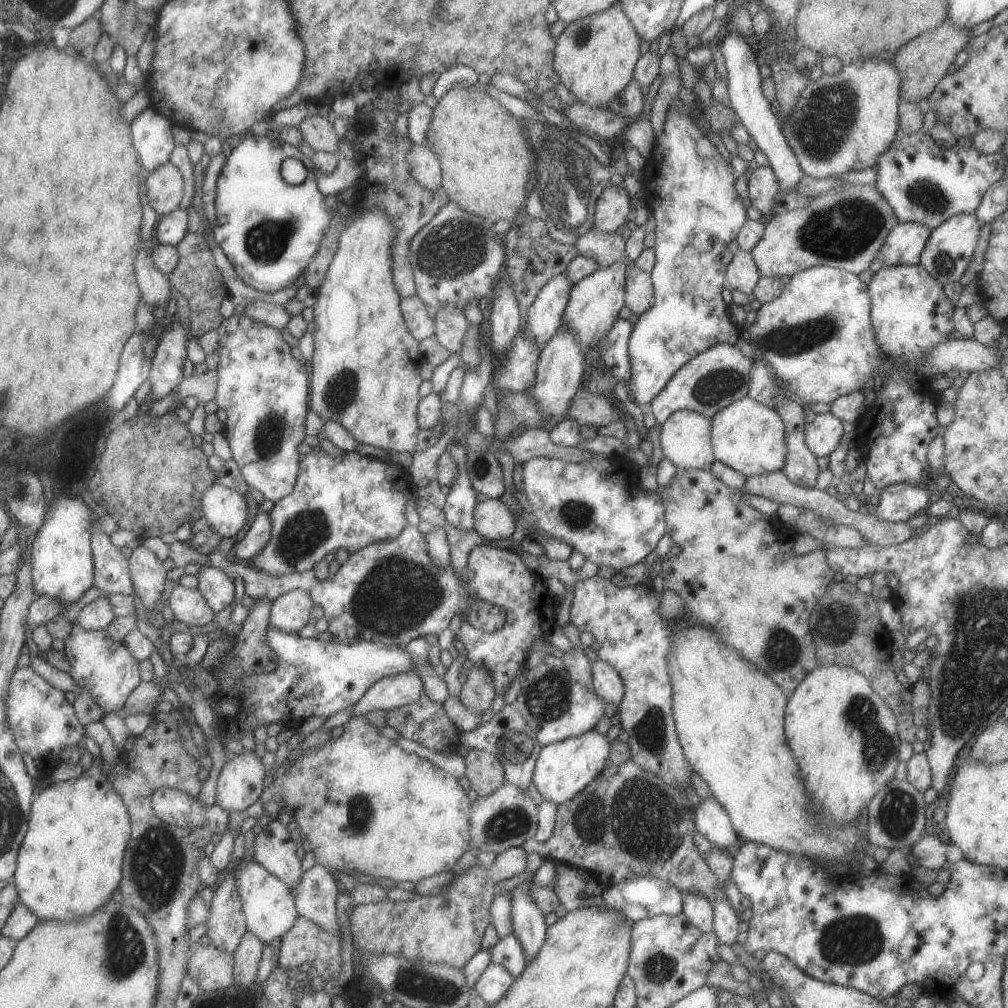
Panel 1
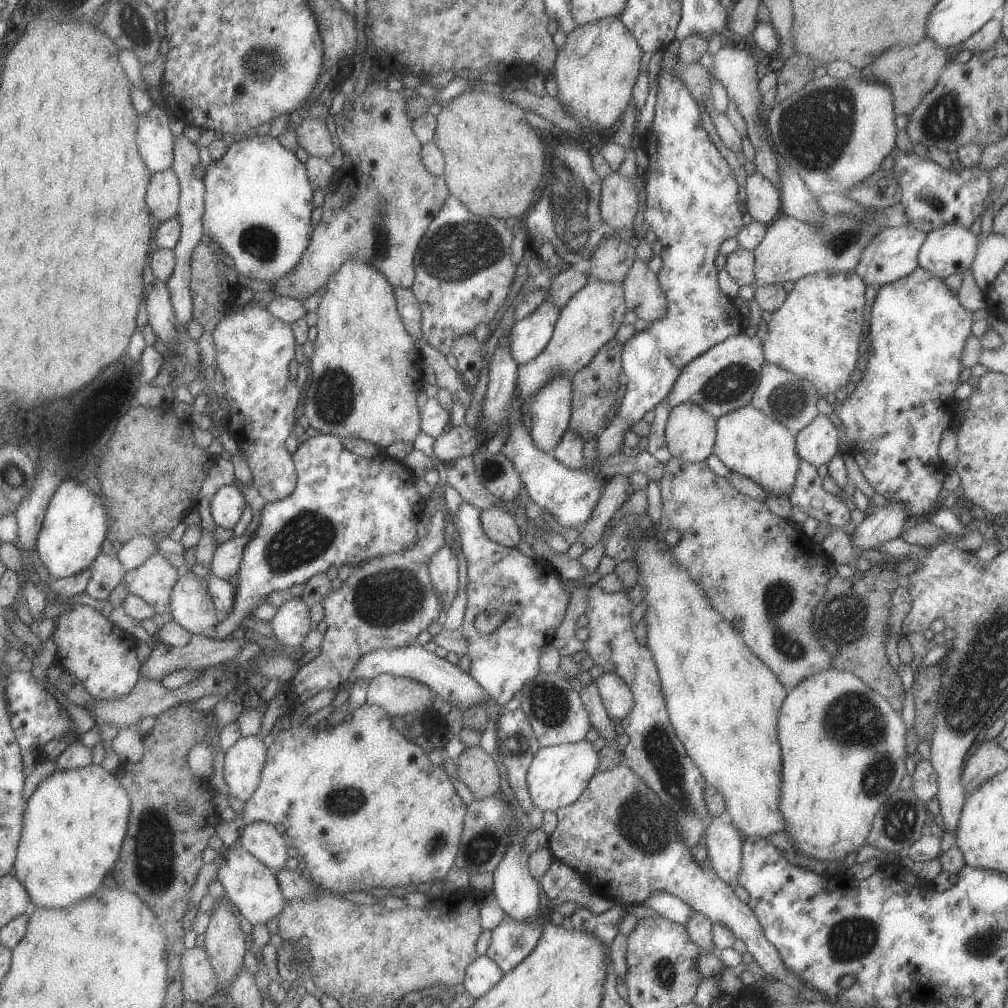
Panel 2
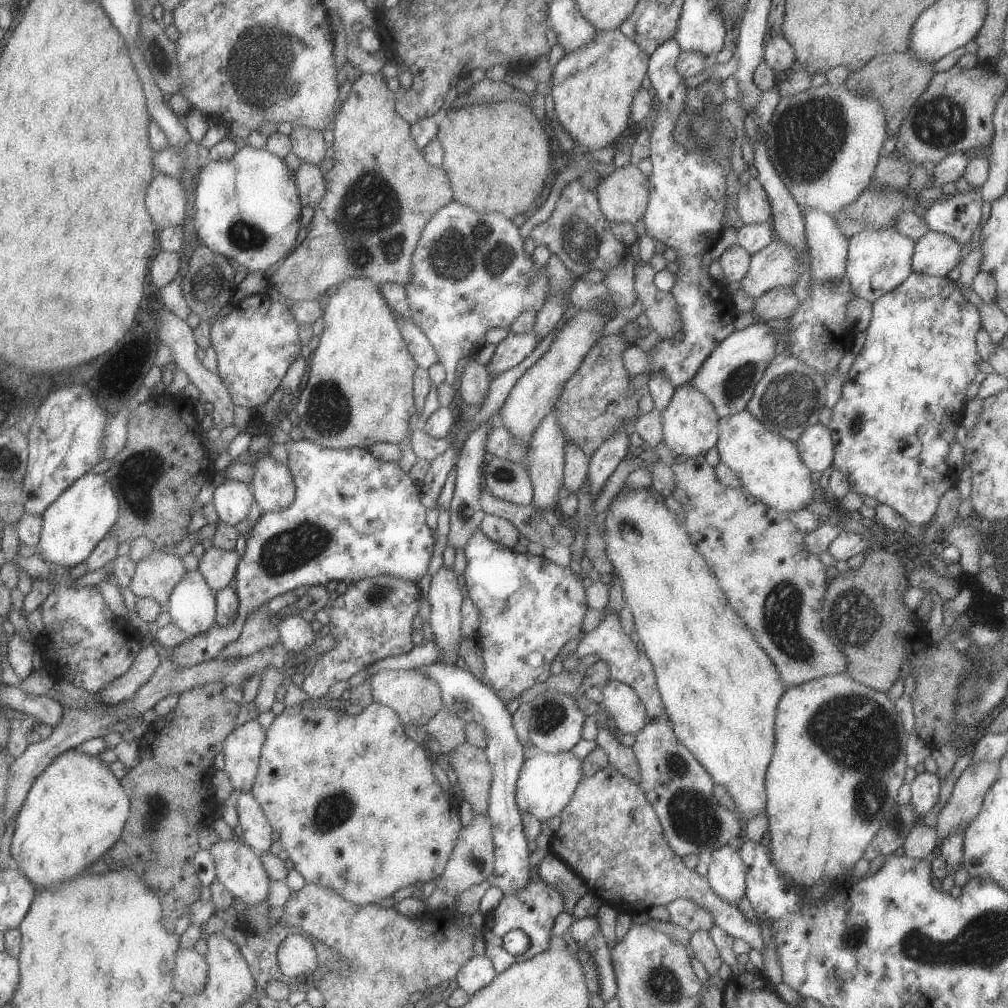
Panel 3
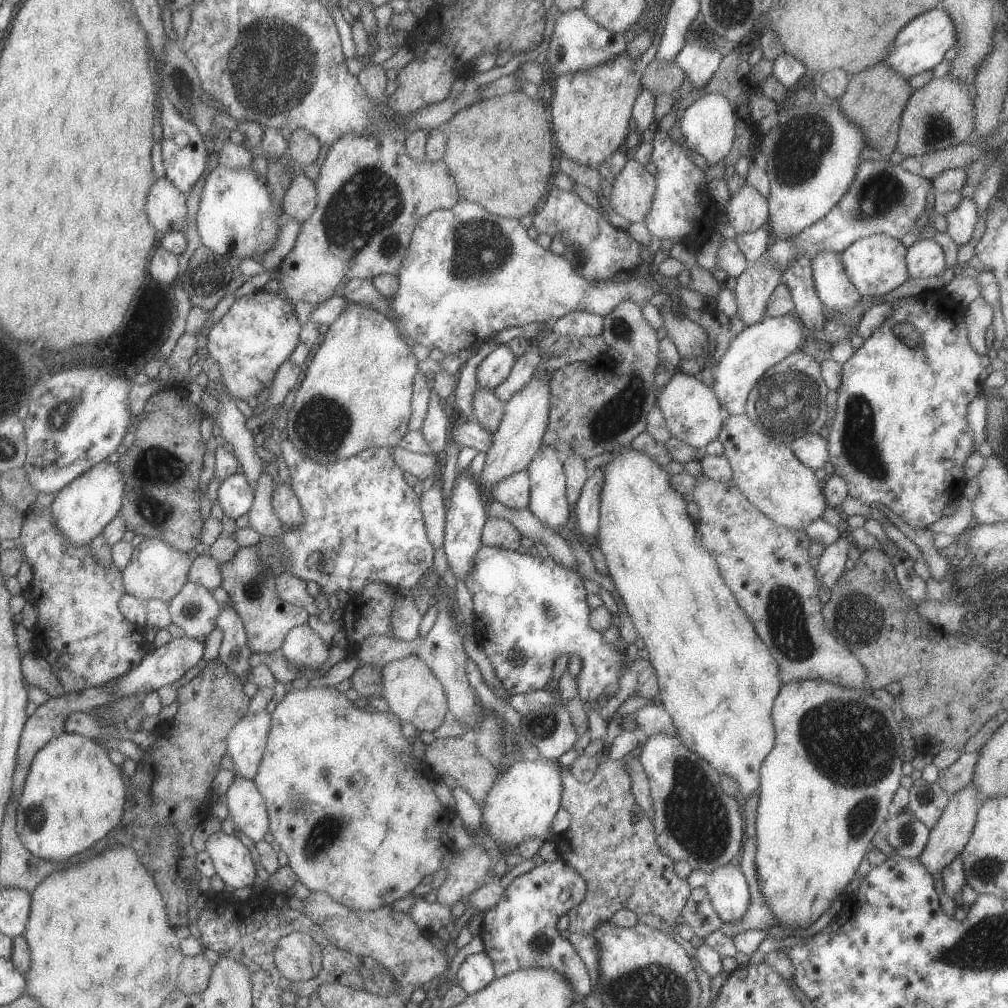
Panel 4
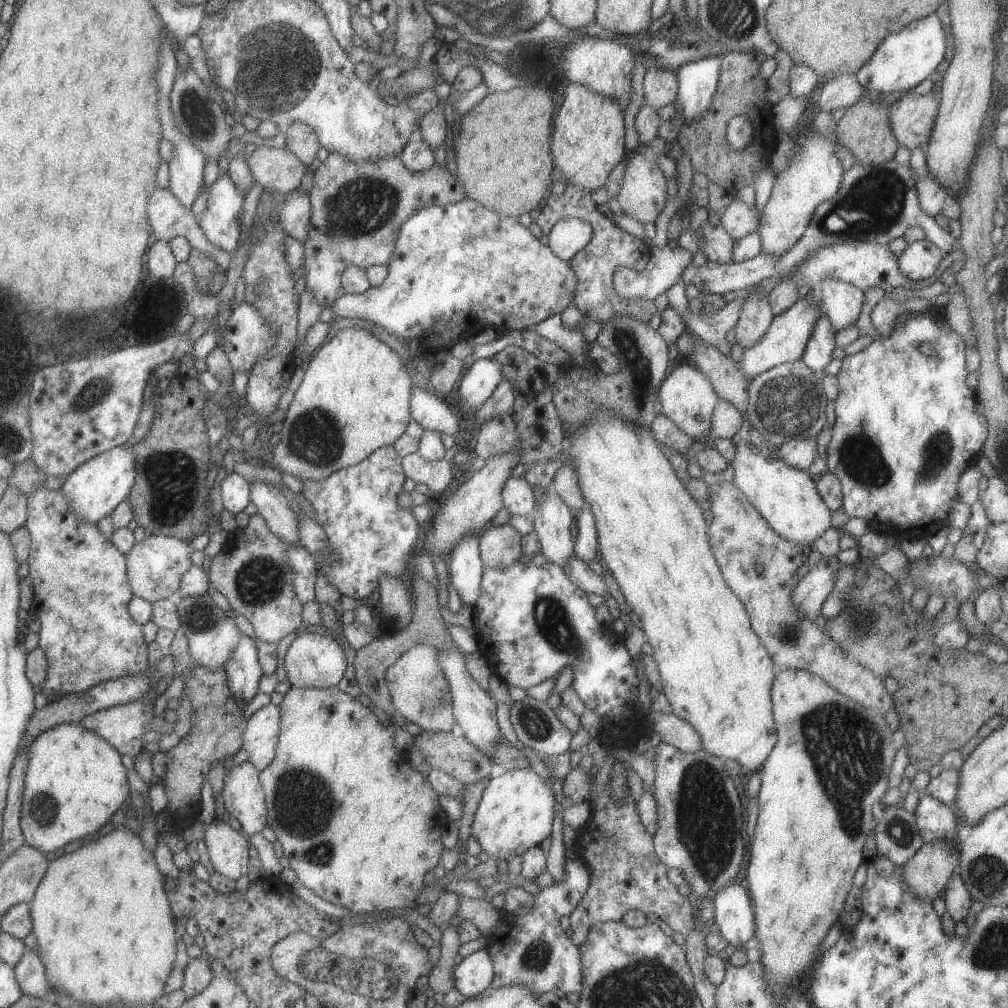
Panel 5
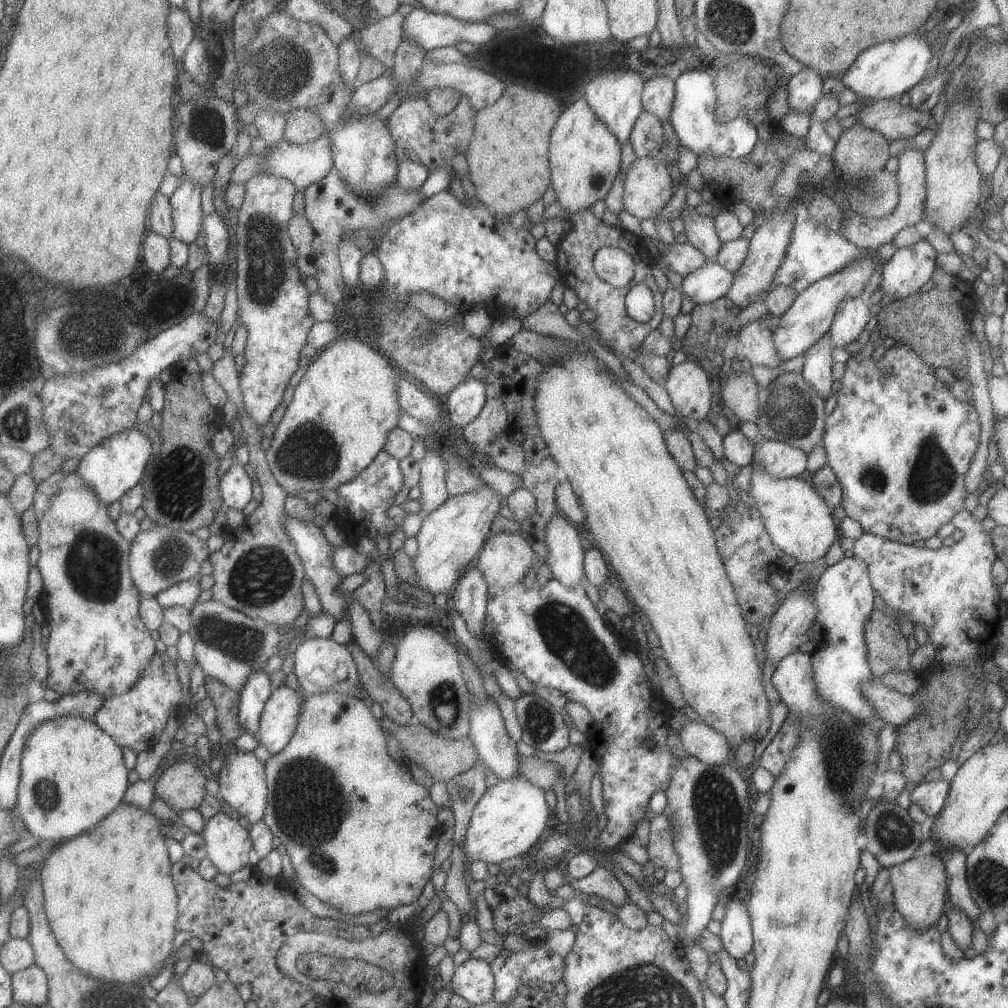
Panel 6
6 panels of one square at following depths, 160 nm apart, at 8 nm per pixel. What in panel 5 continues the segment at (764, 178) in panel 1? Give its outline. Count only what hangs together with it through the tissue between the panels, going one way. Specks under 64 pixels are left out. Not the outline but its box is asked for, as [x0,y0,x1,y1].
[719,198,759,241]

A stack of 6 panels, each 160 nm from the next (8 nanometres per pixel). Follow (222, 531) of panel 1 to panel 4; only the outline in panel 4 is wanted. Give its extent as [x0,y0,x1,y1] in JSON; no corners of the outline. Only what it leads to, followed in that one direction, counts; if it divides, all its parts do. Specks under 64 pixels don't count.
[217,473,255,520]

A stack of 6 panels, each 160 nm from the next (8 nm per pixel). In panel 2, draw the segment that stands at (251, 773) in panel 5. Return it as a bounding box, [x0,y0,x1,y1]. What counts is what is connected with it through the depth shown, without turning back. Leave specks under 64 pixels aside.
[237,821,289,872]

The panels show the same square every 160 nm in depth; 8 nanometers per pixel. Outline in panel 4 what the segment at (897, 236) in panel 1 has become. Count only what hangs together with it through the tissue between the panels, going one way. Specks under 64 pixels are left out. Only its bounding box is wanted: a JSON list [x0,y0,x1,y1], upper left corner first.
[838,234,908,297]

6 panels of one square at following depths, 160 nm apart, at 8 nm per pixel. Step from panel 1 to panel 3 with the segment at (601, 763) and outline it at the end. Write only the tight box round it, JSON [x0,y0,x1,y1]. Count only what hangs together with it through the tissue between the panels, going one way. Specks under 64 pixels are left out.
[514,750,582,822]

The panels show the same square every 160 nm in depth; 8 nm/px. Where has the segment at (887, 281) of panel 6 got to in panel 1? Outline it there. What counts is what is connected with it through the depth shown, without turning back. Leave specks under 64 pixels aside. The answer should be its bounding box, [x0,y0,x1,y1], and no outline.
[918,212,981,286]

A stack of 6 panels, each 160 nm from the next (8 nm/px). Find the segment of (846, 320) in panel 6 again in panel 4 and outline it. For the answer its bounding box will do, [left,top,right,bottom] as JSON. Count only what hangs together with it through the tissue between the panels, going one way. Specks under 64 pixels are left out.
[810,251,861,313]

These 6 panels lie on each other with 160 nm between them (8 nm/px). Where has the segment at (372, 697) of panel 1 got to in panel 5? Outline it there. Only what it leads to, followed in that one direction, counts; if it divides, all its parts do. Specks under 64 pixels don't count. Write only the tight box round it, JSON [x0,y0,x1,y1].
[384,643,456,732]

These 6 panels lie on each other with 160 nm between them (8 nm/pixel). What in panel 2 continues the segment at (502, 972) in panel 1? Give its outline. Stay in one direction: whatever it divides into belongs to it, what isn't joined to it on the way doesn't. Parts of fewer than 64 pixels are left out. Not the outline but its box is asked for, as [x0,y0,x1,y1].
[460,954,503,999]

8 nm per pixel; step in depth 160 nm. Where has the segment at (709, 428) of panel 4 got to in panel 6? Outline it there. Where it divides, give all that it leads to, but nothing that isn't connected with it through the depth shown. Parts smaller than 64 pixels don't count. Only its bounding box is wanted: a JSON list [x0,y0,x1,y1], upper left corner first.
[663,358,711,424]

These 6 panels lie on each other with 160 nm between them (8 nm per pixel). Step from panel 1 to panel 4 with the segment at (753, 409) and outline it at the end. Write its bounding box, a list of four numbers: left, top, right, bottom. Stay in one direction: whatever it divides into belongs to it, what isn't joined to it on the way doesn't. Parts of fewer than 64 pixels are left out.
[717,415,826,530]

